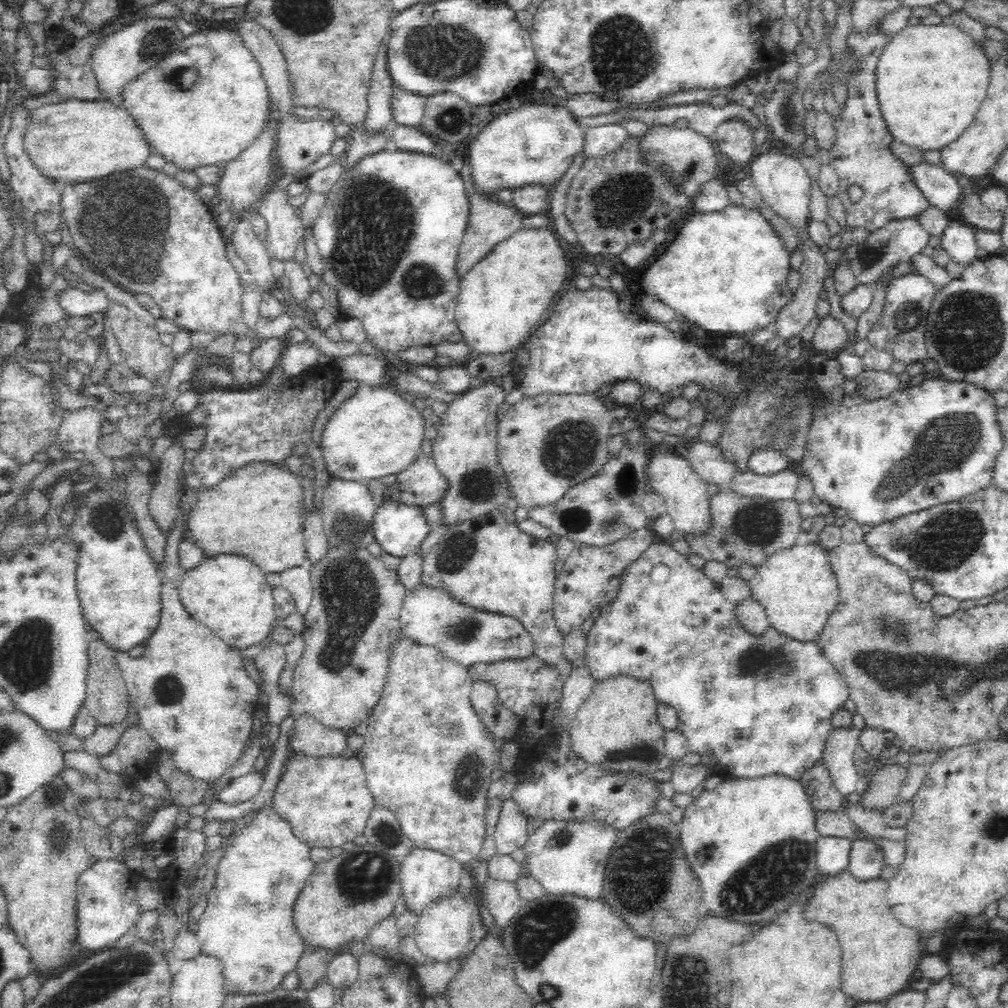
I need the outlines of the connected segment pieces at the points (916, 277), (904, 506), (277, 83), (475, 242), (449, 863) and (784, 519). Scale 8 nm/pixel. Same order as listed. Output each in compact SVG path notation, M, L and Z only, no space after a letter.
M918 272L896 278L888 286L882 312L866 334L869 344L890 351L894 361L911 364L929 359L925 345L927 314L938 291L926 276Z
M936 373L927 375L920 386L907 385L886 398L868 400L855 391L840 400L832 400L829 394L818 393L813 405L805 451L798 462L802 476L812 483L814 495L822 503L832 506L846 520L852 518L861 526L871 528L903 514L954 502L974 490L988 488L995 456L1005 441L991 392Z
M246 15L230 22L227 29L240 37L244 47L259 63L268 87L269 98L280 107L281 114L292 112L286 63L284 63L284 56L272 34L257 20Z
M470 162L462 165L458 172L462 175L462 180L466 185L466 194L468 194L470 201L469 224L458 254L459 272L463 276L468 270L472 270L472 266L476 262L480 262L479 260L482 260L493 249L493 246L508 238L514 231L522 228L522 219L525 215L513 204L501 201L494 194L486 195L478 185L474 185Z
M413 846L403 858L399 874L402 896L407 909L419 916L430 901L453 891L460 884L462 867L463 864L458 859L442 851L430 849L430 847Z
M724 487L715 496L711 496L711 514L713 528L702 537L688 537L685 540L694 549L694 553L705 562L714 560L728 567L738 568L741 564L752 563L759 566L774 551L794 546L799 536L799 503L792 500L767 500L764 498L747 498L735 494Z

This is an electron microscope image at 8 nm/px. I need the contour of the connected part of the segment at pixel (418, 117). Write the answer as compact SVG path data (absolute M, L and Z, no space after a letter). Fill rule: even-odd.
M395 87L394 92L392 92L391 101L393 126L420 127L424 116L425 100L425 96Z

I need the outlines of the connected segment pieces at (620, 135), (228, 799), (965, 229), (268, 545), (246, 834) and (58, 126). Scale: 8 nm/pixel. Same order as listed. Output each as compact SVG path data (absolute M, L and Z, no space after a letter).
M604 124L584 130L584 152L585 157L603 155L608 151L618 148L629 135L622 124Z
M252 769L248 774L231 780L220 790L217 799L230 804L250 800L260 792L265 775L265 770L257 772L255 769Z
M951 221L943 230L941 243L949 259L954 263L965 267L977 260L978 245L971 225L966 225L962 221Z
M250 462L228 474L216 486L210 486L199 494L196 506L187 515L186 536L205 552L206 557L240 554L256 562L266 574L279 573L292 566L300 566L306 560L305 539L303 535L300 536L300 532L303 534L304 522L302 498L302 487L297 474L280 463Z
M273 804L262 807L250 822L240 824L238 829L240 836L234 838L232 846L225 848L226 852L216 867L216 882L207 896L207 906L194 927L201 945L200 953L216 959L222 969L224 998L272 993L280 987L286 974L297 970L307 944L294 925L294 906L315 867L310 858L313 846L294 834L292 823L280 815Z
M66 99L29 111L22 148L34 168L56 186L94 182L112 173L146 164L151 150L127 110L117 101Z

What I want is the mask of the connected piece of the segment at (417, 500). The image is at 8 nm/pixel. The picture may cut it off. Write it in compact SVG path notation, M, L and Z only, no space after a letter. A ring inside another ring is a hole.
M432 454L418 456L403 472L397 482L384 489L384 497L401 500L407 504L426 507L440 503L450 491L451 485L436 467Z

